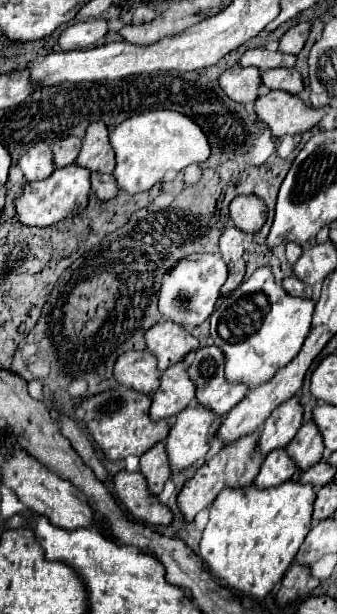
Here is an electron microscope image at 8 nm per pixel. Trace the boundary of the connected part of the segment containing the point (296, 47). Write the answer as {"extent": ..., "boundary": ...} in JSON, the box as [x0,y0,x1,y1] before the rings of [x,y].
{"extent":[278,22,310,54],"boundary":[[[296,22],[290,30],[282,34],[278,50],[282,54],[298,54],[308,38],[308,32],[310,32],[310,22]]]}

